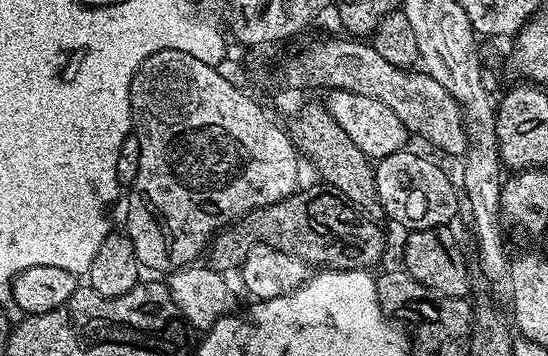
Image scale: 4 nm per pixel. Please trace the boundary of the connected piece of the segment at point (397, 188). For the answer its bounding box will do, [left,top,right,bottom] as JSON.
[374,149,461,229]

